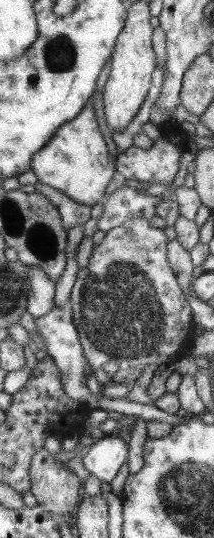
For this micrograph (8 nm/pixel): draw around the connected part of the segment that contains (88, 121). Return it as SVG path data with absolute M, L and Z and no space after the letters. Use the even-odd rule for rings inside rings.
M88 101L79 115L63 124L46 148L34 155L32 170L37 174L39 185L54 187L73 201L92 207L99 199L104 199L105 187L113 179L115 166L97 125L95 105L93 101Z

